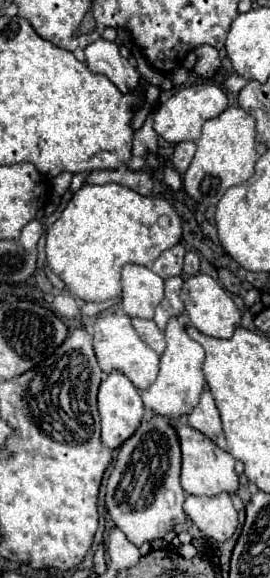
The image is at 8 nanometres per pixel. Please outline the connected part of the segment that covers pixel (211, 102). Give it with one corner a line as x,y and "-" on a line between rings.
203,82
196,86
185,86
177,90
173,96
169,96
163,104
159,104
159,110
155,114
155,132
163,136
167,142
185,142
185,140
197,140
201,136
203,122
217,118
227,108
227,94
213,82

